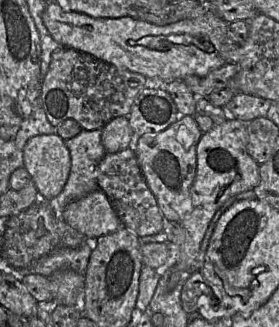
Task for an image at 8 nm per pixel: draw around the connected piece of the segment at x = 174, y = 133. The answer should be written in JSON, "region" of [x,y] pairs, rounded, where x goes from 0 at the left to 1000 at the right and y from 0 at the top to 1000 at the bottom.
{"region":[[[642,355],[642,367],[588,401],[559,413],[487,419],[480,440],[462,450],[484,462],[513,541],[556,599],[588,670],[649,685],[677,642],[681,581],[706,520],[706,443],[724,410],[692,355]]]}

